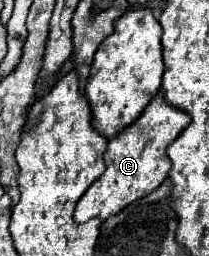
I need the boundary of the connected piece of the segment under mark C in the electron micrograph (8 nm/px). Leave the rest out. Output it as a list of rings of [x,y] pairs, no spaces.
[[[158,92],[148,104],[148,110],[144,110],[142,116],[132,126],[124,128],[116,138],[108,142],[108,148],[104,152],[106,172],[88,188],[88,192],[76,204],[74,212],[76,224],[84,224],[90,218],[106,220],[124,210],[128,204],[154,192],[164,182],[170,170],[170,158],[166,156],[166,148],[170,142],[178,138],[178,134],[188,124],[190,124],[188,114],[170,106],[164,100],[164,94]]]

